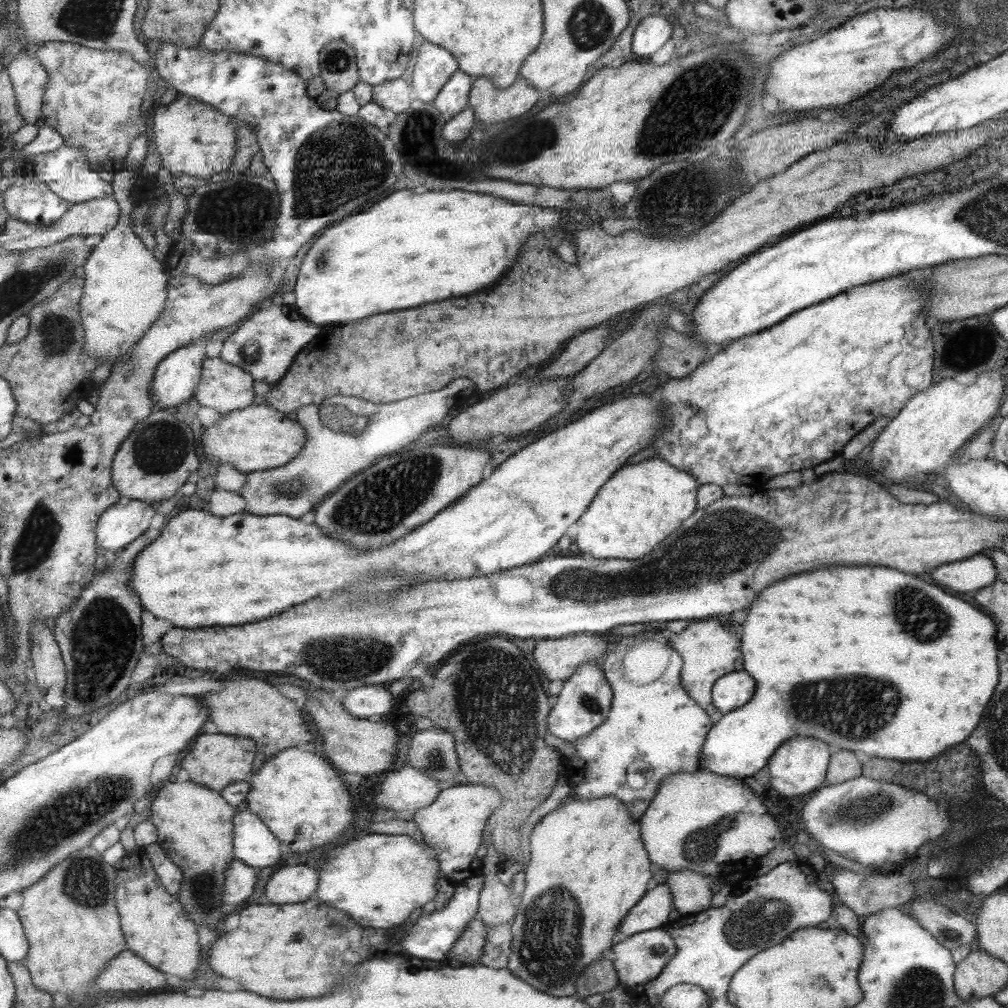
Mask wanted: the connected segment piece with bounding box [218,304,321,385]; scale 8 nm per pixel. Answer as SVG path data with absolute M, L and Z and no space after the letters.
M273 304L255 310L235 332L225 338L218 357L248 371L254 379L272 385L288 372L287 368L291 368L289 364L295 362L295 354L320 332L320 327L302 318L295 306Z

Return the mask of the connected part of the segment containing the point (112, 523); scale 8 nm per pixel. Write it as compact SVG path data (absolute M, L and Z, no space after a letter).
M140 500L110 506L98 522L98 546L108 557L117 555L140 537L153 517L153 506Z

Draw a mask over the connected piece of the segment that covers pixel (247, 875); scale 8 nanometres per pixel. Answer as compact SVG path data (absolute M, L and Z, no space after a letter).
M232 859L232 862L228 864L223 878L225 878L225 892L222 892L223 904L245 902L253 894L253 888L257 882L255 872L249 866L245 866L245 863L236 859Z

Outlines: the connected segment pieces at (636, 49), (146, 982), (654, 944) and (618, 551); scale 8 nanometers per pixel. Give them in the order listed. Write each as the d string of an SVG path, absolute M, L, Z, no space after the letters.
M649 16L641 19L632 32L630 50L634 56L649 59L671 36L671 24L664 16Z
M127 950L125 954L112 960L101 978L96 980L96 986L101 986L103 990L121 990L135 994L157 992L165 984L167 982L161 972L157 972L155 967L147 966L141 958Z
M666 926L637 932L623 938L612 948L615 960L612 961L619 984L631 990L634 986L652 981L663 972L663 968L676 956L677 947Z
M648 458L618 469L596 492L588 509L575 521L575 544L581 553L596 559L622 558L636 560L652 552L669 534L676 532L682 522L695 511L696 479L683 470L677 470L658 458Z

